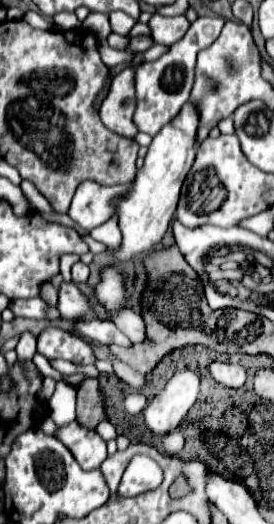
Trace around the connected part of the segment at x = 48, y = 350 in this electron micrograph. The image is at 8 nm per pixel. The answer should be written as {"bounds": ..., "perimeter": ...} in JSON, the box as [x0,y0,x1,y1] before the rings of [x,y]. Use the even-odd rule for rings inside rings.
{"bounds":[37,325,95,363],"perimeter":[[[53,325],[45,327],[37,335],[37,353],[47,361],[67,359],[71,363],[95,363],[91,347],[81,337]]]}

